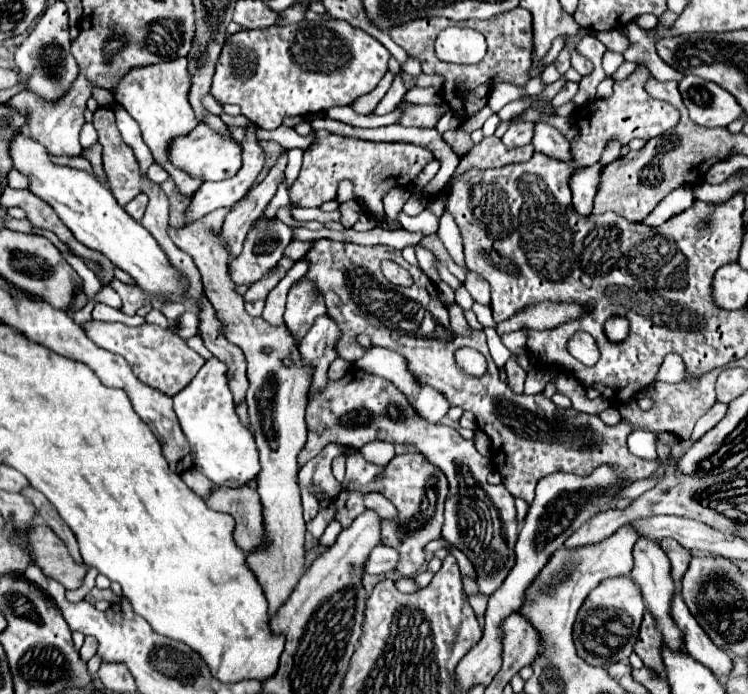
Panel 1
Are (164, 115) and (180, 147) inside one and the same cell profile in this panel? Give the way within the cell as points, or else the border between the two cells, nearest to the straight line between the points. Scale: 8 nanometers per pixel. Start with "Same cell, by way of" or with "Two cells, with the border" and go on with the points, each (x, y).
Two cells, with the border (200, 123), (193, 131), (190, 131), (189, 135), (175, 138), (170, 143), (169, 156), (170, 161), (178, 169), (184, 170), (191, 176), (204, 181)

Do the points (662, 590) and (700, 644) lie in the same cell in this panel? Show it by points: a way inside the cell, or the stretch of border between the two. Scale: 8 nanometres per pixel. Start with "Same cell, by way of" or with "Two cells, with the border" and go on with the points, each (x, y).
Two cells, with the border (679, 591), (674, 595), (670, 613), (684, 634), (686, 652)

